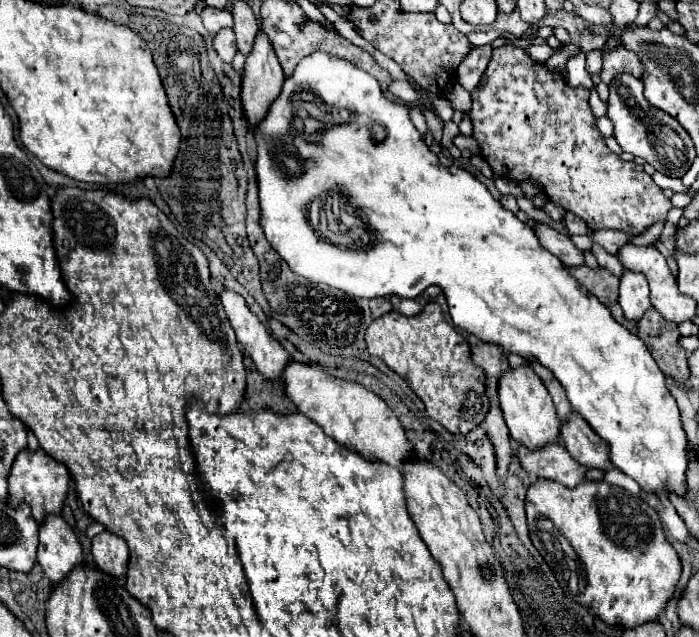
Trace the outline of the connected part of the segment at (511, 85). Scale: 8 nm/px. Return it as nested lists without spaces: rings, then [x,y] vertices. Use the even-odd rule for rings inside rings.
[[[512,44],[494,48],[480,84],[472,92],[472,138],[478,142],[480,152],[496,178],[514,182],[524,182],[528,178],[538,180],[544,194],[554,204],[580,216],[590,230],[620,230],[630,236],[644,234],[652,224],[666,222],[666,212],[672,204],[642,166],[622,162],[618,154],[606,148],[588,106],[588,96],[590,92],[586,88],[570,88],[560,74],[534,62],[522,48]]]

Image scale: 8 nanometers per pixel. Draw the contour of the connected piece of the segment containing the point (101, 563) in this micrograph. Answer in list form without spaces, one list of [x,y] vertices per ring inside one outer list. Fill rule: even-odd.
[[[104,530],[92,538],[92,558],[102,572],[110,576],[124,576],[128,568],[128,556],[128,544],[120,536]]]

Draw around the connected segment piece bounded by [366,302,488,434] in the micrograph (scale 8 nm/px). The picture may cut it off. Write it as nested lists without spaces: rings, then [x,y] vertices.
[[[430,302],[420,314],[416,316],[404,316],[396,310],[376,318],[368,330],[366,330],[366,348],[372,356],[384,360],[398,376],[402,376],[410,388],[416,392],[416,396],[424,402],[426,414],[434,420],[438,420],[448,432],[470,432],[472,428],[480,426],[486,412],[488,412],[488,396],[484,388],[484,370],[476,368],[470,358],[470,346],[466,338],[446,322],[440,306],[436,302]]]

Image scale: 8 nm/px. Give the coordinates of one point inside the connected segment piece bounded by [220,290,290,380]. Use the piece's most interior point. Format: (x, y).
(270, 358)

